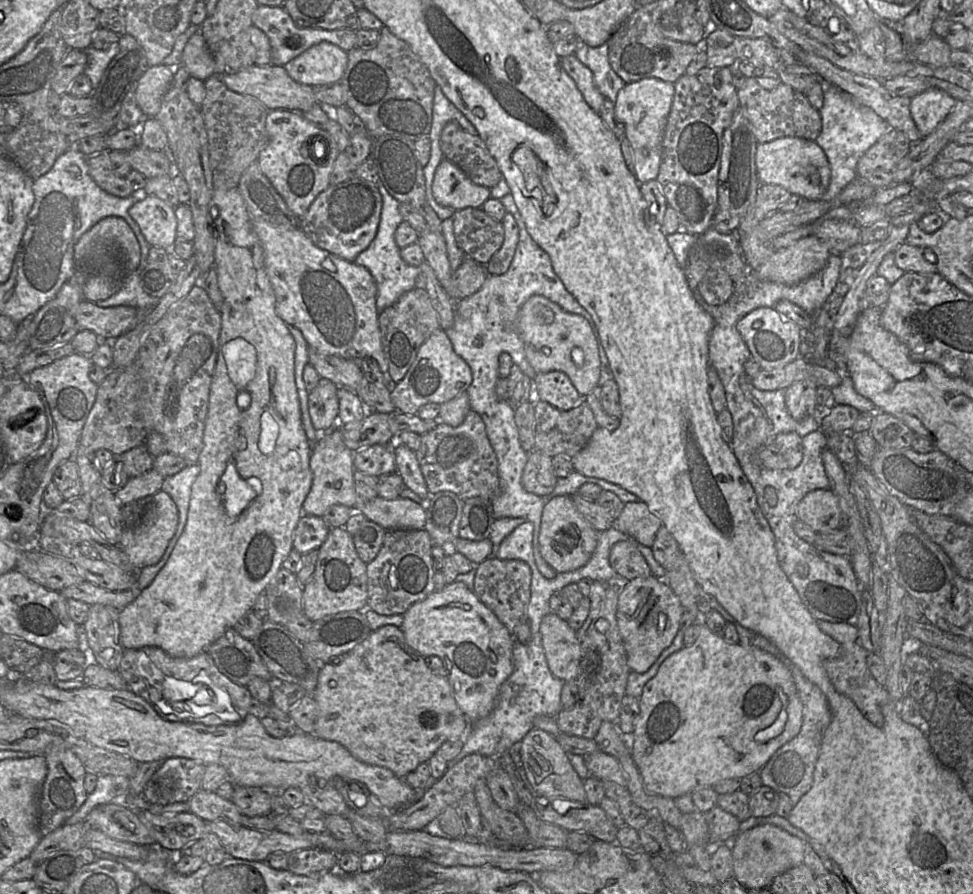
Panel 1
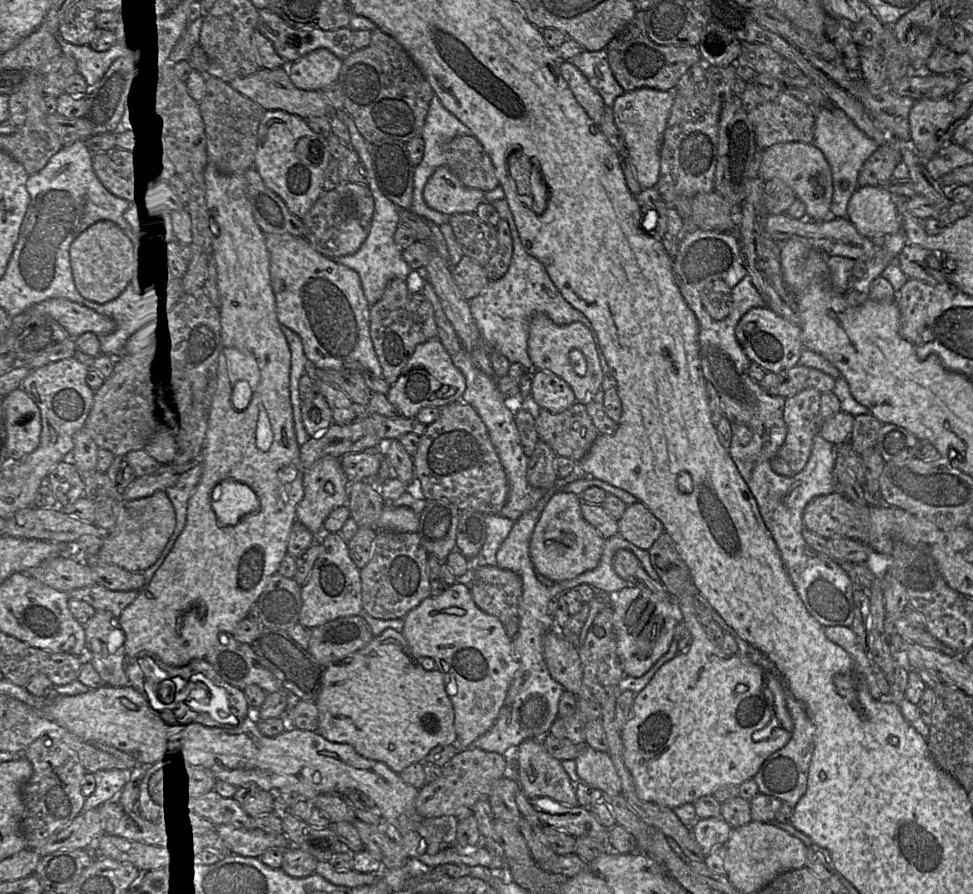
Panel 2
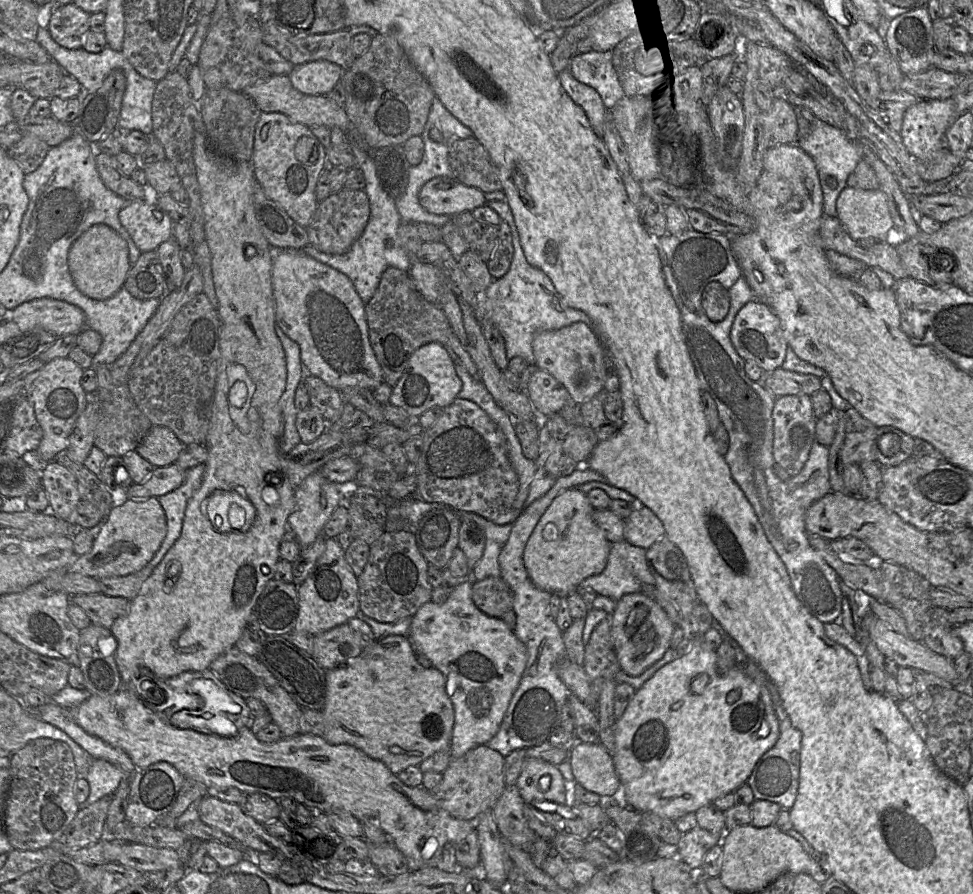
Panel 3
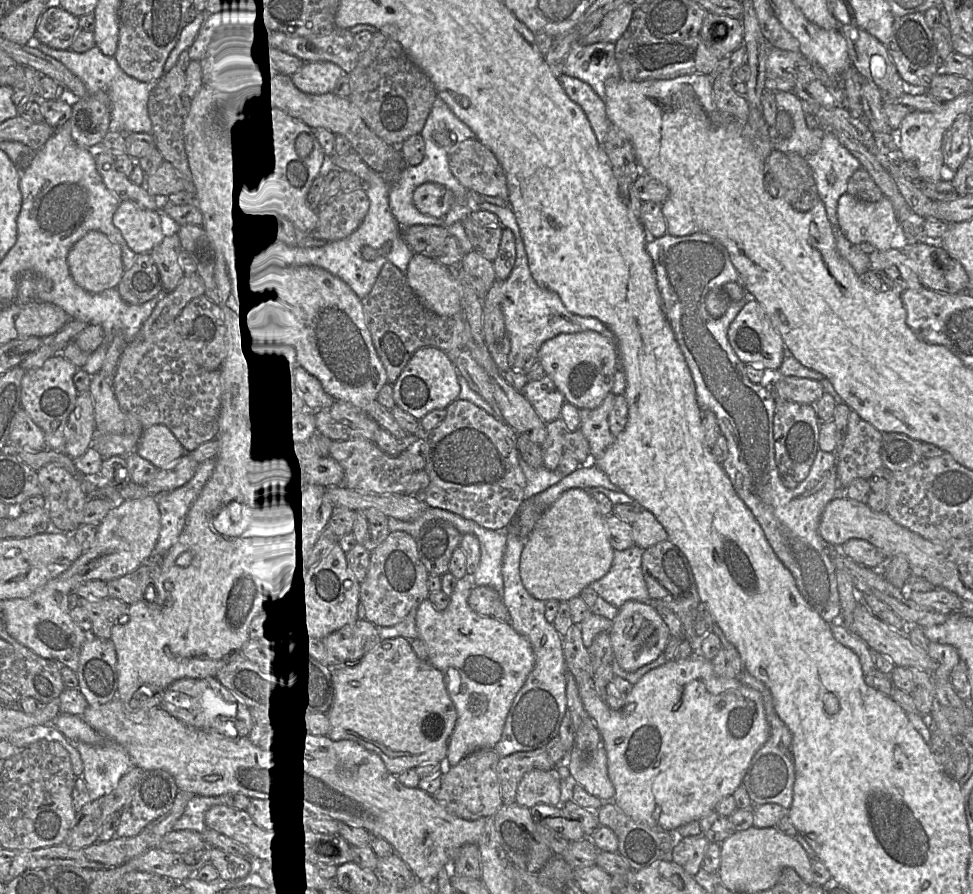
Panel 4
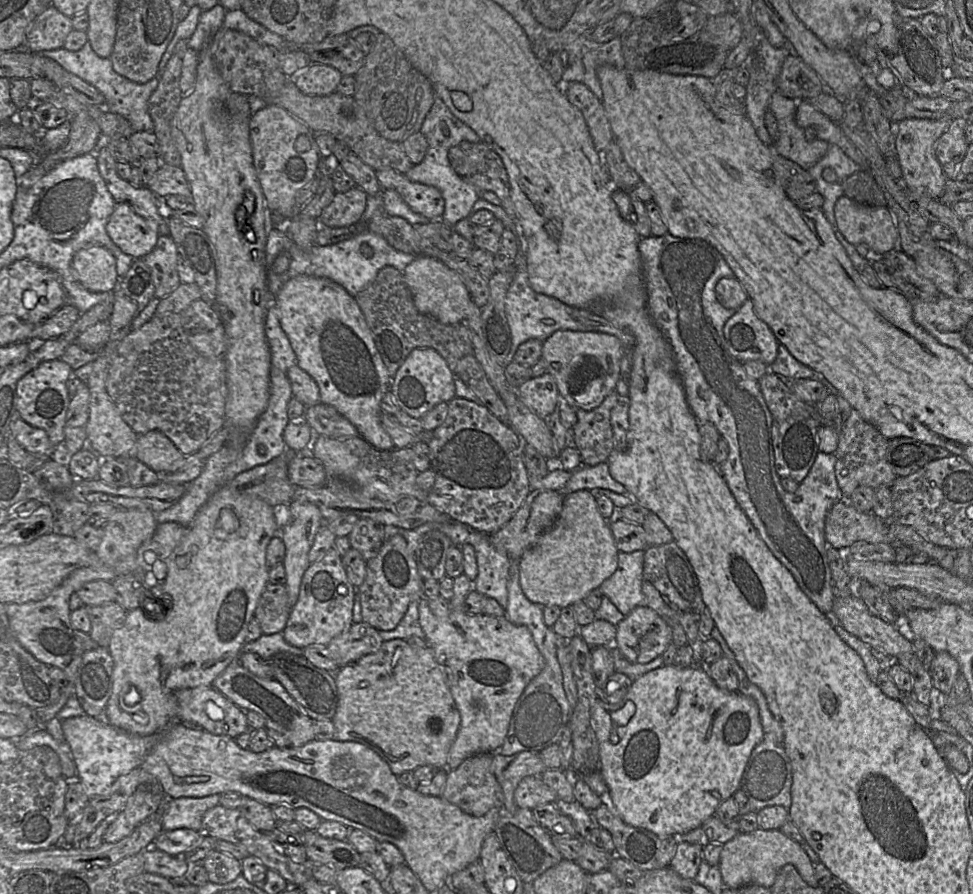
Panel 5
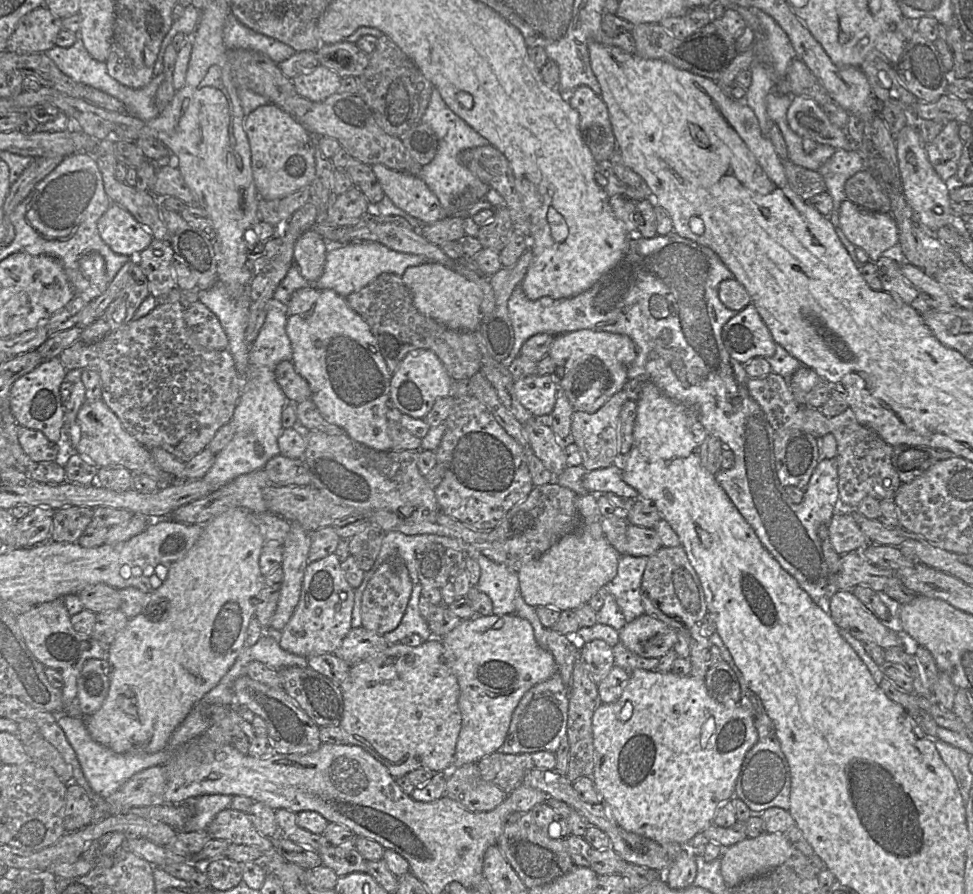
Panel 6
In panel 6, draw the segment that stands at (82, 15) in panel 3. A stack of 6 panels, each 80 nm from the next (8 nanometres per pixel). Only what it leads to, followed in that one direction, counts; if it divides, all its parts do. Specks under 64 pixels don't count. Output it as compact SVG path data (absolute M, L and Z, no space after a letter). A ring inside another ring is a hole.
M41 6L23 16L7 41L6 51L18 54L44 53L55 46L62 20Z

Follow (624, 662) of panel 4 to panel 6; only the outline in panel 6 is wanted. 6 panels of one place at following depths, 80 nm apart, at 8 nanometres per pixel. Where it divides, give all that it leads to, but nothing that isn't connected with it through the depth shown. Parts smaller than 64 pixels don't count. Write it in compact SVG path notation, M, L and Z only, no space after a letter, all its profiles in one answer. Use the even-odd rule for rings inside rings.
M643 613L619 630L619 641L644 658L661 658L677 640L677 631L663 621Z

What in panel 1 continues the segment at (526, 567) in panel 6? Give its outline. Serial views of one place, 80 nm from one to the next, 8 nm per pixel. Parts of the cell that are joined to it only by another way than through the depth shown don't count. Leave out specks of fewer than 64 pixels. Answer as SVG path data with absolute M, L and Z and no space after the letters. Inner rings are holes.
M572 495L546 499L541 515L538 536L539 551L543 559L557 572L569 572L584 566L591 558L598 542L598 532L579 513Z

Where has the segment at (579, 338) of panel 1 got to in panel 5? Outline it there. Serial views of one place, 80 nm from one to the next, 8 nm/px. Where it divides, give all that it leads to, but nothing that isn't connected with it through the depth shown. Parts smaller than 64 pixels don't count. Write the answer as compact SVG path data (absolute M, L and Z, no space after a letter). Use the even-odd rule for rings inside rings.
M558 330L543 342L542 358L547 362L547 373L556 381L559 394L574 409L591 411L616 388L620 378L620 362L623 357L623 344L614 335L602 332L582 332Z

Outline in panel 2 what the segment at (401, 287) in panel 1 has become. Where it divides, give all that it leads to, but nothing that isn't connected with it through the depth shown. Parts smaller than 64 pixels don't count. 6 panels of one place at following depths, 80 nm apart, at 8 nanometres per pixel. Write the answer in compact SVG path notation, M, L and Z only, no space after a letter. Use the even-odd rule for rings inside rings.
M344 110L333 111L333 114L340 117L348 127L350 147L357 152L360 163L367 170L367 186L374 199L374 213L367 238L357 252L351 255L337 257L335 260L340 264L355 270L359 274L364 295L371 307L382 297L390 280L399 278L405 281L411 272L411 268L402 258L401 250L394 241L394 233L400 223L399 208L382 193L378 186L371 159L370 144L363 138L350 115Z

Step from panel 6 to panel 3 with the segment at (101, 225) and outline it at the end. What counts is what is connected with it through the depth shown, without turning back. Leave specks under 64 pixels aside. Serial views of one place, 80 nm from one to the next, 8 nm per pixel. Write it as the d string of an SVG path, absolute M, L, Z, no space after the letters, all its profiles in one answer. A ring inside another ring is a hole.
M144 200L127 202L118 217L141 252L156 250L172 238L173 221L156 203Z

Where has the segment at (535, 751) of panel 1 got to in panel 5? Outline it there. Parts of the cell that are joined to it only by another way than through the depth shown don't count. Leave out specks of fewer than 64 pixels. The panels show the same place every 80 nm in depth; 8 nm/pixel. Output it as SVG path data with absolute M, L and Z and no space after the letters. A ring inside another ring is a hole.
M540 775L523 778L514 793L518 808L534 809L538 805L554 803L558 800L556 792L544 783Z

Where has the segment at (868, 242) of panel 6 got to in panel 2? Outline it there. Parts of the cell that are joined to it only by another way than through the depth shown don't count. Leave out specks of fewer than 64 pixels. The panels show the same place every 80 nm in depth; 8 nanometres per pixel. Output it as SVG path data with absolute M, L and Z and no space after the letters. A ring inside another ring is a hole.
M857 187L848 201L846 219L869 239L877 234L901 231L893 195L882 187Z

